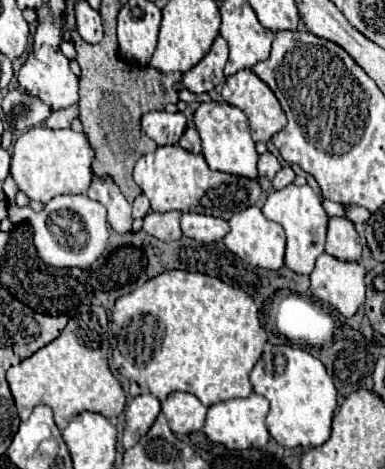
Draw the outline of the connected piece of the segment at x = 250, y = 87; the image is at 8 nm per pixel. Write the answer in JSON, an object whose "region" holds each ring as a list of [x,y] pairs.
{"region":[[[244,69],[244,71],[238,71],[236,75],[228,77],[224,87],[222,87],[222,99],[228,103],[228,105],[234,105],[238,109],[242,109],[248,117],[248,125],[250,125],[250,131],[252,131],[252,139],[258,143],[258,141],[270,141],[286,123],[286,115],[276,99],[276,95],[270,91],[270,87],[260,81],[250,69]]]}

